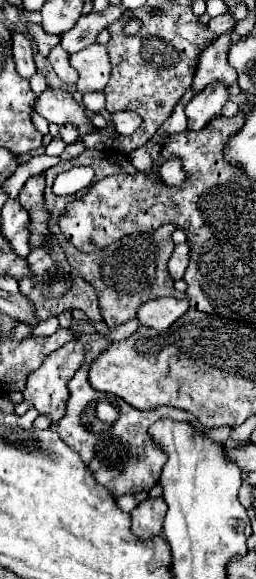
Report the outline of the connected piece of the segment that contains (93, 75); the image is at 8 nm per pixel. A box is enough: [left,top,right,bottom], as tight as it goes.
[77,44,111,94]

